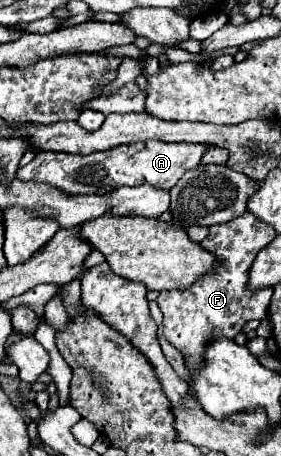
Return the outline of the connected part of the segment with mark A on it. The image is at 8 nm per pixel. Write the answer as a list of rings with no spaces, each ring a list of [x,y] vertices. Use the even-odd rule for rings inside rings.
[[[159,139],[149,141],[137,141],[137,143],[125,143],[121,147],[113,147],[109,151],[89,153],[89,155],[69,155],[69,153],[53,153],[53,151],[41,151],[35,155],[35,159],[17,169],[17,179],[21,181],[39,181],[39,183],[51,183],[59,187],[61,191],[69,195],[89,195],[95,193],[103,185],[143,185],[151,183],[161,189],[171,189],[181,179],[181,175],[201,163],[201,157],[205,155],[207,145],[189,145],[189,143],[165,143]]]

